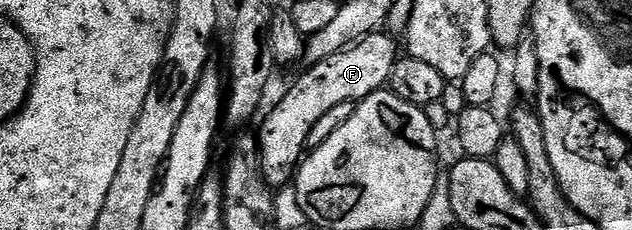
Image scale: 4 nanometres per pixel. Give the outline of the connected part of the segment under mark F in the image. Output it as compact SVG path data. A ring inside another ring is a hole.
M377 31L363 37L355 45L322 59L317 65L308 65L305 73L289 87L284 98L273 107L258 132L260 142L260 162L264 168L264 178L269 186L284 187L289 184L290 174L299 166L308 149L308 136L314 123L338 107L338 103L365 101L371 93L379 93L388 85L390 71L398 59L395 36L384 31Z

